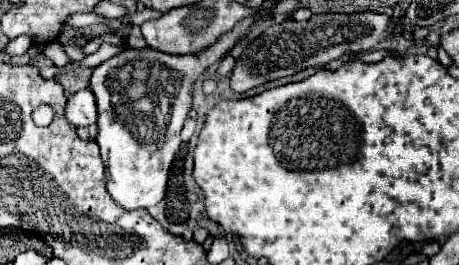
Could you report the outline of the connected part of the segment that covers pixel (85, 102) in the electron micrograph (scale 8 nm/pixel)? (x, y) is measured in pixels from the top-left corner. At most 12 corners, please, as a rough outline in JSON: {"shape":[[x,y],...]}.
{"shape":[[93,92],[71,96],[65,116],[75,126],[97,124]]}

